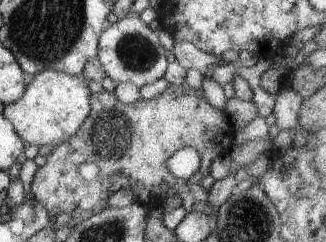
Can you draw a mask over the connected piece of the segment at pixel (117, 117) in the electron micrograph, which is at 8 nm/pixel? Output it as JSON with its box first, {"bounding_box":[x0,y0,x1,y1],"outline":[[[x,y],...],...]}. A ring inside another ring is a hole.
{"bounding_box":[31,82,236,219],"outline":[[[186,82],[181,85],[168,85],[167,90],[157,98],[140,98],[131,104],[119,102],[111,91],[93,93],[90,96],[89,116],[67,142],[53,149],[46,164],[37,169],[31,182],[31,192],[33,198],[37,199],[54,219],[63,212],[98,213],[108,207],[108,198],[117,190],[121,190],[121,187],[131,188],[138,198],[137,202],[147,208],[164,206],[167,198],[177,194],[187,213],[201,211],[211,218],[217,209],[208,203],[208,190],[202,186],[202,178],[209,175],[209,166],[214,158],[234,153],[235,143],[236,130],[227,114],[215,108],[205,98],[201,89],[194,89]],[[183,147],[193,147],[202,160],[199,170],[188,179],[178,179],[166,167],[167,159]]]}

